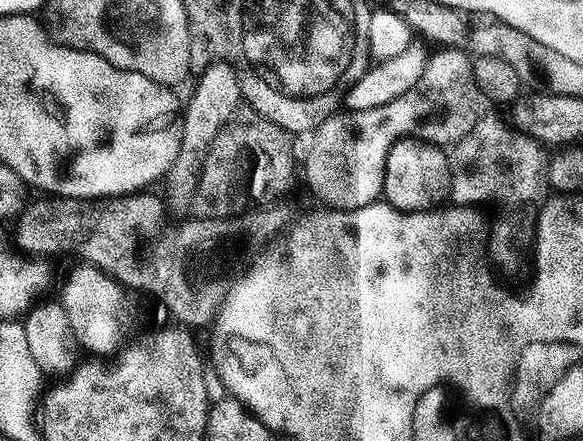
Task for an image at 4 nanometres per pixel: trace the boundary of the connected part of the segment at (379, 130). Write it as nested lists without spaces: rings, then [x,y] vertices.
[[[437,49],[413,87],[400,98],[364,111],[339,111],[314,130],[304,174],[321,203],[338,209],[358,209],[375,203],[382,196],[388,150],[398,139],[410,137],[444,148],[471,132],[480,115],[474,60],[465,49],[454,49]]]

